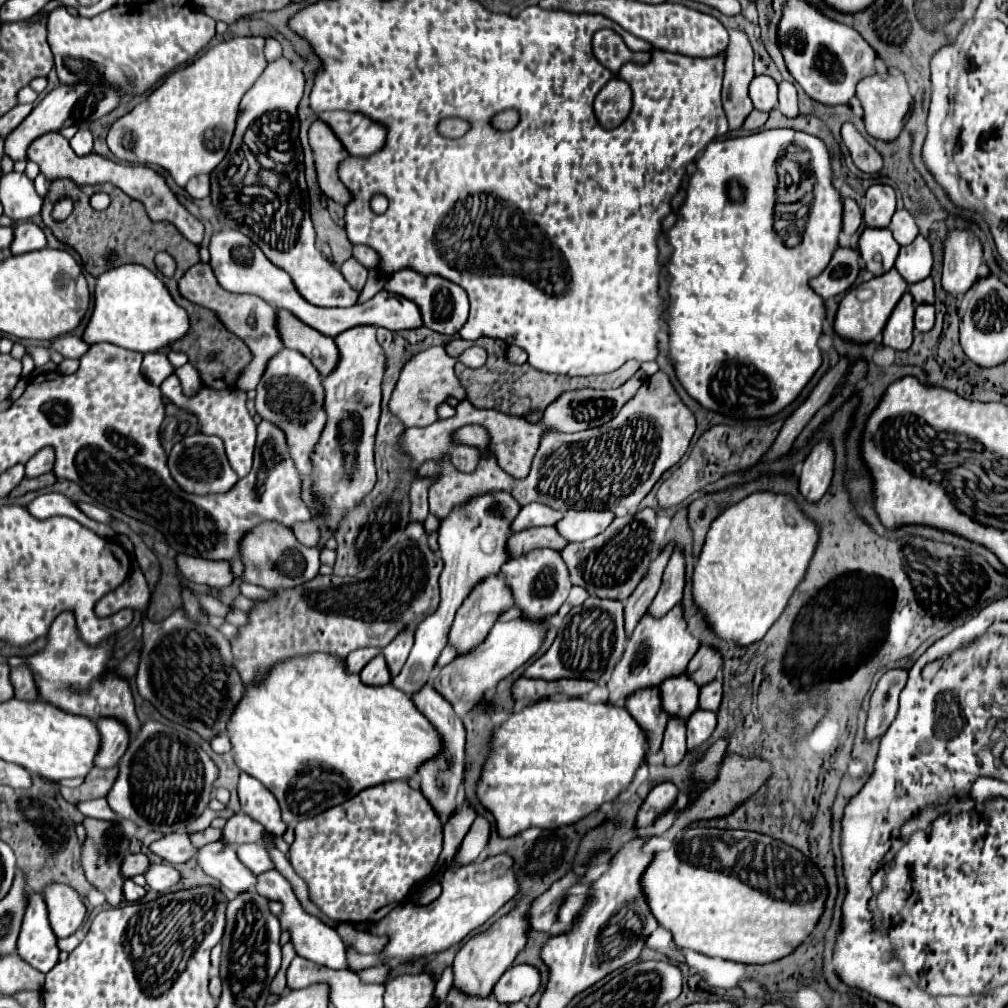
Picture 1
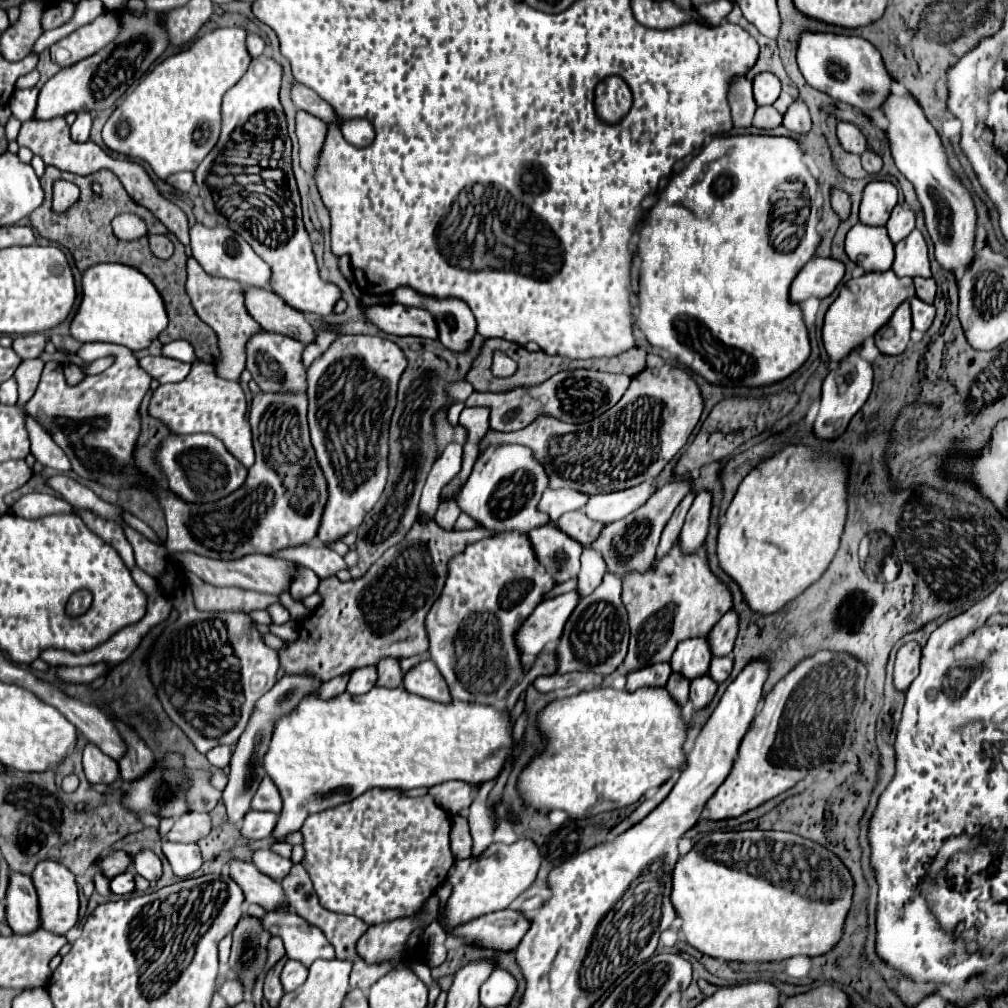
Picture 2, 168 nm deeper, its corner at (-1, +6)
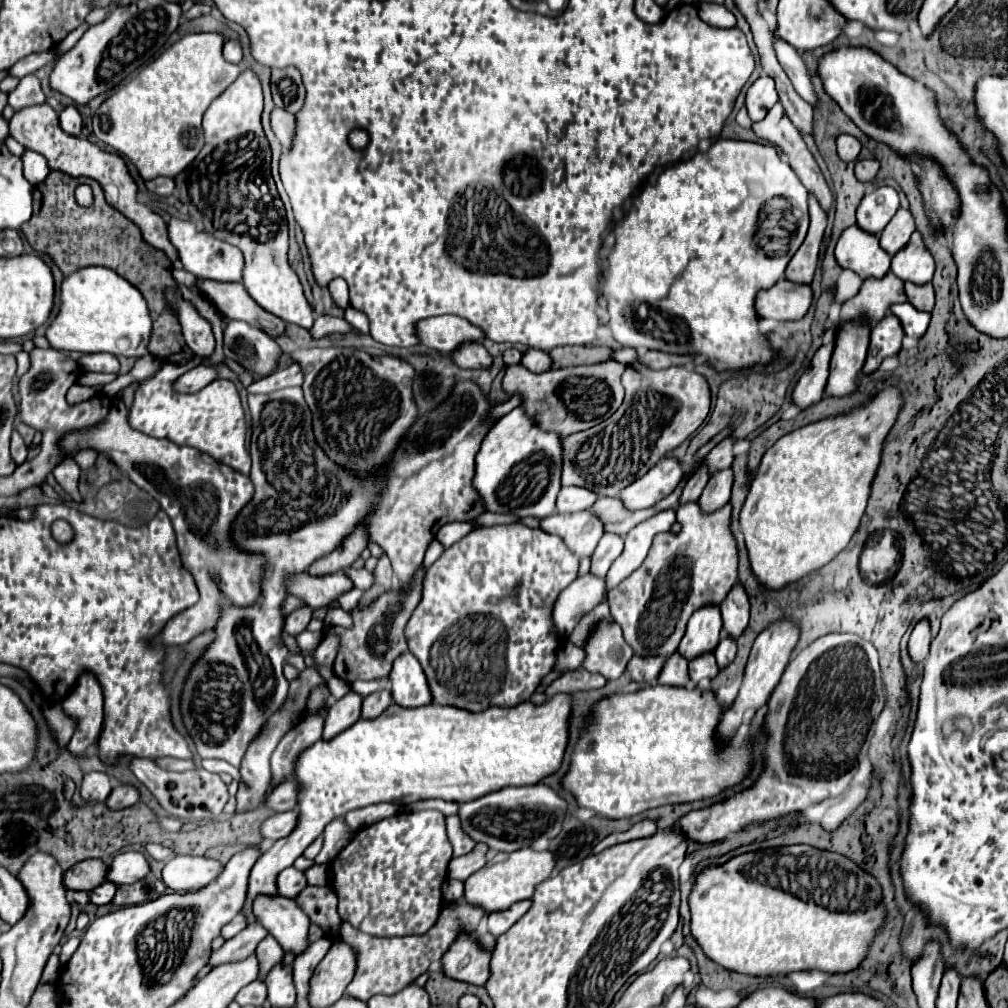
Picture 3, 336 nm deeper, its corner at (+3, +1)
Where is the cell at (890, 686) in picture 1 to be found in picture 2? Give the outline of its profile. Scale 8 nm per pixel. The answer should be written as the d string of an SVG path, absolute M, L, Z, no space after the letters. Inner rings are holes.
M905 643L897 651L893 667L893 685L897 691L905 691L911 685L911 681L917 677L919 657L921 657L921 647L917 643Z

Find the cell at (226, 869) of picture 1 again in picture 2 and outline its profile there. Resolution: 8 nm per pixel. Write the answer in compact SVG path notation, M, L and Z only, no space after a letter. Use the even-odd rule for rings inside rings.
M231 857L225 867L233 881L243 889L247 903L259 903L267 911L273 911L285 903L285 893L281 885L261 873L251 861Z

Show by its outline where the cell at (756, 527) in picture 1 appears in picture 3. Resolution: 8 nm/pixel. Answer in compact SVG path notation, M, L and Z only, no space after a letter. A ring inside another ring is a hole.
M883 388L867 404L797 428L767 450L739 518L753 574L763 586L779 590L797 582L849 544L867 508L883 444L903 404L899 388Z

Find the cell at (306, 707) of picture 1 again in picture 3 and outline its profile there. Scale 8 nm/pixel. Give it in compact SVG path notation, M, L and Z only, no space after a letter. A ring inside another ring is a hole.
M569 694L551 696L539 706L521 702L513 708L491 706L477 714L437 704L421 708L391 704L379 718L361 718L333 740L319 740L299 756L295 766L293 780L301 782L297 828L265 850L251 870L243 908L247 924L255 922L253 900L259 894L279 896L277 874L293 866L305 848L323 834L325 824L337 816L379 802L411 804L441 798L463 804L507 786L537 784L555 774L569 742L571 708Z

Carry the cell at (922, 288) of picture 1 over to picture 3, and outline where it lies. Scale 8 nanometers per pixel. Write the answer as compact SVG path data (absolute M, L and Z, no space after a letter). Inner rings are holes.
M905 282L905 292L907 292L907 300L917 308L917 310L925 310L931 312L933 310L933 284L927 282L925 286L917 286L913 282Z

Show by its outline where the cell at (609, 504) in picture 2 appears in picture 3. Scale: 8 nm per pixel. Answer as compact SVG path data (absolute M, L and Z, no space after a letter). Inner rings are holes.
M665 456L643 478L629 484L621 492L619 498L625 502L625 506L629 510L649 508L655 502L659 502L661 498L665 498L667 494L671 494L677 488L677 484L681 482L681 478L683 478L681 460L673 458L673 456Z

